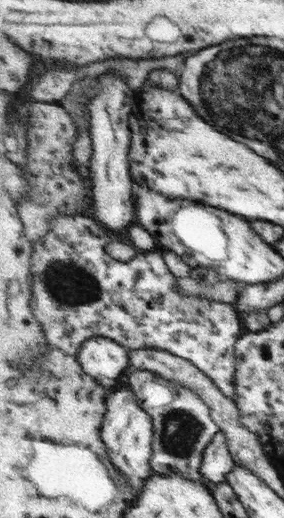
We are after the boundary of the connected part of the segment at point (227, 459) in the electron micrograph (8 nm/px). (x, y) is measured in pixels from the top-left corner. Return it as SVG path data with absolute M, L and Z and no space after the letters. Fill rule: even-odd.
M217 433L204 451L201 474L213 484L218 485L227 482L227 474L235 469L235 466L236 463L231 455L225 434Z

